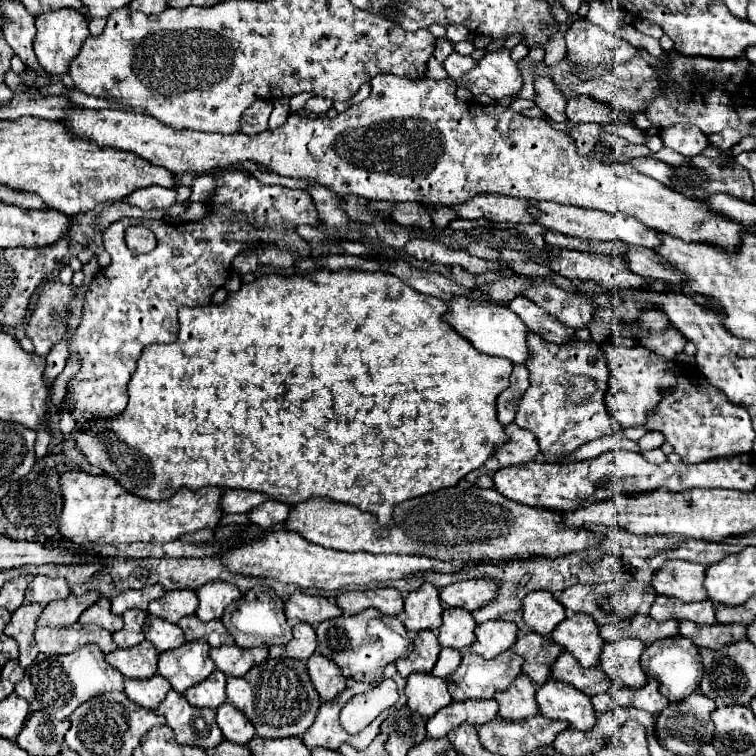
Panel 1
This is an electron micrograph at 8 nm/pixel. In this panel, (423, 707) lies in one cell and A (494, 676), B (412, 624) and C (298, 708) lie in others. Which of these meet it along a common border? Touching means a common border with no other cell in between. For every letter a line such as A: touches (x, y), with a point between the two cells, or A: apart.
A: touches (448, 690)
B: apart
C: apart

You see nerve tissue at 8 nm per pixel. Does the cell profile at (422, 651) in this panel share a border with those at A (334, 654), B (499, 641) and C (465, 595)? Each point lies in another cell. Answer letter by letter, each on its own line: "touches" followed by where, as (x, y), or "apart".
A: touches (408, 654)
B: apart
C: apart

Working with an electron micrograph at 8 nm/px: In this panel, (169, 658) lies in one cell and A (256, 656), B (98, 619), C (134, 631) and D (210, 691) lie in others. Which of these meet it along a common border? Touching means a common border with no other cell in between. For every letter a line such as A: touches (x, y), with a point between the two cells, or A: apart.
A: touches (211, 659)
B: apart
C: apart
D: touches (199, 682)

